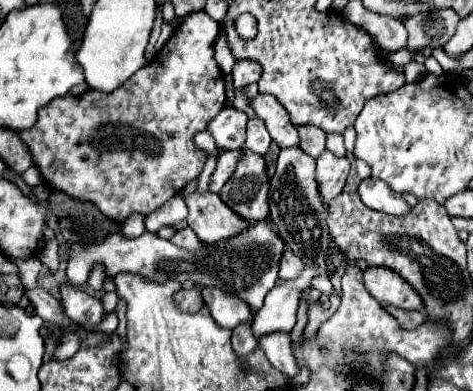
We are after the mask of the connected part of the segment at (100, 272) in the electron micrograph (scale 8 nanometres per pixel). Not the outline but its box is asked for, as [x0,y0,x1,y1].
[88,265,104,295]

